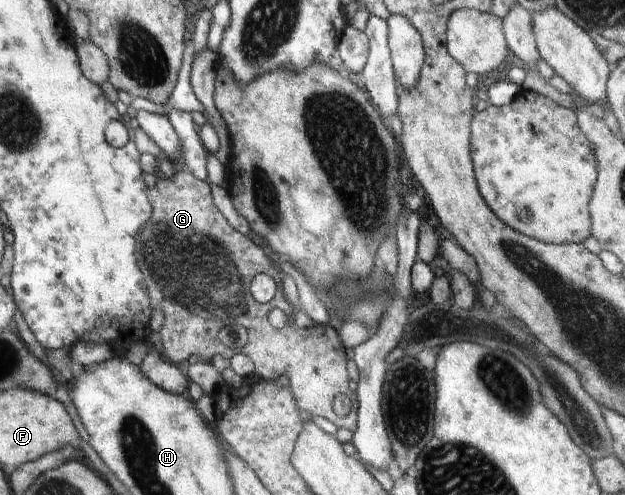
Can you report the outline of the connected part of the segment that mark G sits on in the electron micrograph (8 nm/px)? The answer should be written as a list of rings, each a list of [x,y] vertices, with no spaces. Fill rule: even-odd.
[[[183,166],[178,168],[170,179],[158,179],[156,187],[148,191],[148,199],[153,207],[152,219],[146,223],[146,227],[142,227],[142,235],[138,235],[138,259],[142,259],[142,271],[146,271],[145,286],[151,307],[161,309],[164,313],[163,327],[155,336],[163,357],[179,366],[187,364],[190,355],[209,360],[212,360],[214,355],[222,355],[230,359],[237,351],[226,349],[218,338],[218,332],[224,326],[242,325],[248,332],[248,341],[241,351],[252,360],[256,376],[275,380],[280,375],[287,375],[289,389],[303,417],[321,417],[338,428],[346,427],[354,433],[357,426],[357,397],[348,386],[351,379],[346,370],[348,359],[345,345],[341,342],[338,331],[332,326],[319,324],[303,330],[295,325],[294,319],[290,319],[290,323],[286,322],[284,327],[278,329],[268,322],[267,315],[272,309],[281,309],[290,317],[295,313],[295,307],[284,294],[282,283],[286,273],[278,267],[266,249],[263,248],[262,251],[262,245],[260,249],[257,240],[236,231],[214,205],[210,186],[194,177],[194,174]],[[257,273],[270,275],[277,285],[277,292],[270,302],[260,303],[250,293],[250,283]],[[336,395],[346,395],[353,405],[344,417],[338,416],[332,410],[332,399]]]

